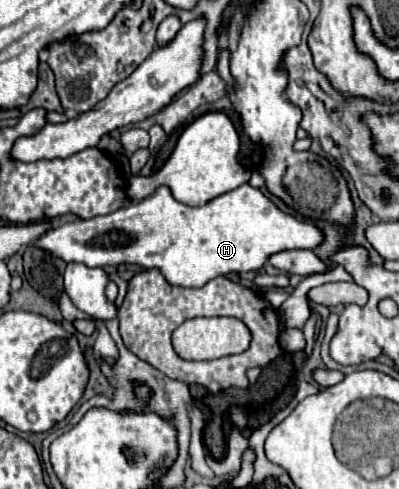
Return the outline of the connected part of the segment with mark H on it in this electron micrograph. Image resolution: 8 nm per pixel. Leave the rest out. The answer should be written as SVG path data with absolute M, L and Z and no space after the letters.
M243 184L237 190L225 192L203 206L187 206L173 198L167 186L159 186L151 196L129 204L127 208L119 208L105 216L95 216L89 220L75 220L69 224L59 224L49 230L43 238L35 242L35 246L45 246L51 254L57 254L65 262L81 262L89 268L97 266L119 266L119 264L137 264L141 268L157 268L169 284L199 288L207 284L211 278L229 274L229 272L261 272L267 264L269 256L295 250L309 248L315 250L323 242L323 230L311 222L301 220L299 216L285 214L279 210L275 202L271 202L261 190Z

